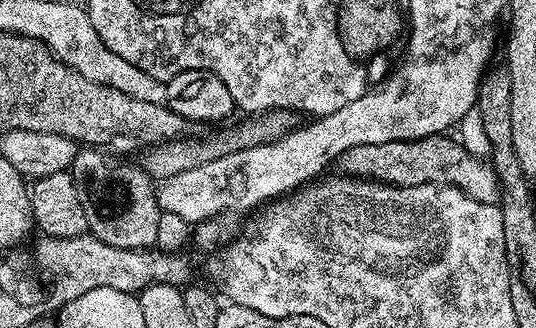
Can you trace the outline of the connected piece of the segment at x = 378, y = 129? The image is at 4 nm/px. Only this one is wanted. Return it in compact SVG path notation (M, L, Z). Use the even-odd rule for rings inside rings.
M484 37L472 38L462 46L446 50L435 58L409 60L402 70L397 70L394 74L392 71L384 82L376 88L371 88L363 96L359 96L359 100L351 100L351 104L343 104L339 112L331 112L322 118L306 121L309 122L306 126L298 125L281 138L233 151L221 158L207 161L197 168L171 176L162 181L157 189L157 203L160 204L162 213L172 212L187 220L191 226L195 226L198 222L209 221L230 213L229 210L236 209L243 212L257 205L260 207L270 200L288 195L320 179L326 173L324 170L328 166L330 169L336 163L337 157L347 152L347 148L355 148L359 144L414 142L416 138L429 138L433 134L444 135L449 129L452 131L463 120L463 116L476 107L481 80L490 69L489 57L493 54L493 42Z

